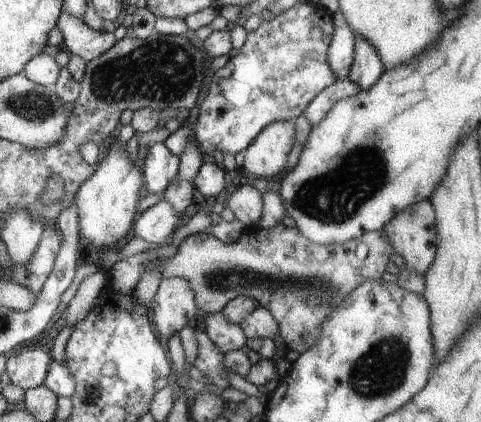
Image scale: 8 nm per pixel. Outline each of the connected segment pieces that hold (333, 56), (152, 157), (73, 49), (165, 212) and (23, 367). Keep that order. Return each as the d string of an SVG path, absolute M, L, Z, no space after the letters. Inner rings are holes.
M338 9L334 13L334 24L337 31L334 32L332 46L329 47L328 57L330 68L337 72L338 79L349 76L352 60L354 60L354 31L348 26L346 18Z
M157 142L142 150L141 163L148 192L163 198L166 188L177 178L181 158L170 152L164 142Z
M62 12L58 20L58 30L62 32L62 45L72 55L83 58L87 63L97 59L117 41L114 33L100 32L90 28L85 21Z
M162 199L139 213L137 223L133 226L134 237L146 240L148 244L162 244L177 230L179 218L177 209Z
M42 348L26 349L16 356L11 354L8 356L6 371L12 384L20 385L28 390L43 384L52 360L52 356L44 352Z

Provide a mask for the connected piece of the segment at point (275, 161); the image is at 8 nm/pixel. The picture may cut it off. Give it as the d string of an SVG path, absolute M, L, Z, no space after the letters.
M273 122L245 148L240 160L244 176L264 180L278 179L278 174L288 166L288 154L294 146L294 122Z

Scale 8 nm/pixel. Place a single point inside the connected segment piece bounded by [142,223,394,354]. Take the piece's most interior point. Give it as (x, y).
(299, 282)

